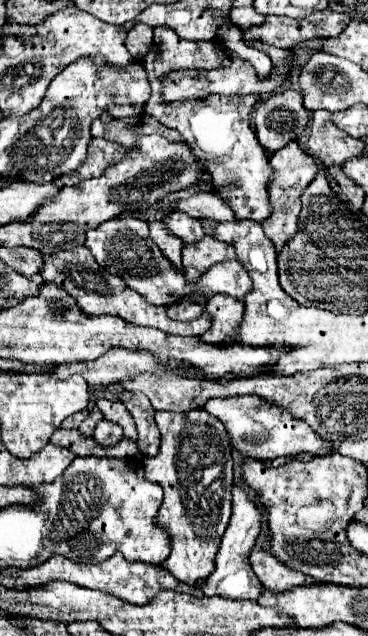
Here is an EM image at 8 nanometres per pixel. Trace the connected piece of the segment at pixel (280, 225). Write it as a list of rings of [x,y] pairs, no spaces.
[[[289,142],[285,148],[277,150],[273,156],[271,156],[271,168],[273,168],[273,178],[267,186],[267,192],[269,192],[269,202],[271,202],[271,216],[265,218],[263,222],[259,222],[267,234],[267,238],[275,244],[275,250],[277,254],[285,248],[285,244],[291,240],[291,236],[297,234],[299,230],[299,212],[301,212],[301,194],[305,192],[307,184],[315,178],[317,174],[317,164],[315,160],[305,154],[297,142]]]

